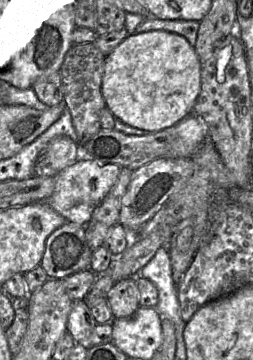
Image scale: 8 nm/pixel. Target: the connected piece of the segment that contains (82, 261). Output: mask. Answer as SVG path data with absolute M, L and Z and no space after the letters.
M66 222L47 237L39 266L48 278L63 279L90 269L91 255L85 237L85 226Z

